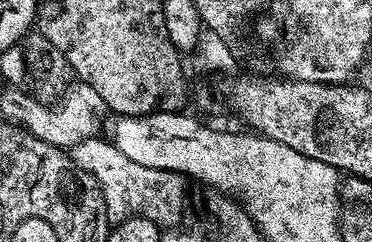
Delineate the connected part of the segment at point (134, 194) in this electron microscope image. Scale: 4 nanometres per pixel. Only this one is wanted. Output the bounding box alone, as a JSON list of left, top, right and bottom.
[68,139,187,226]

